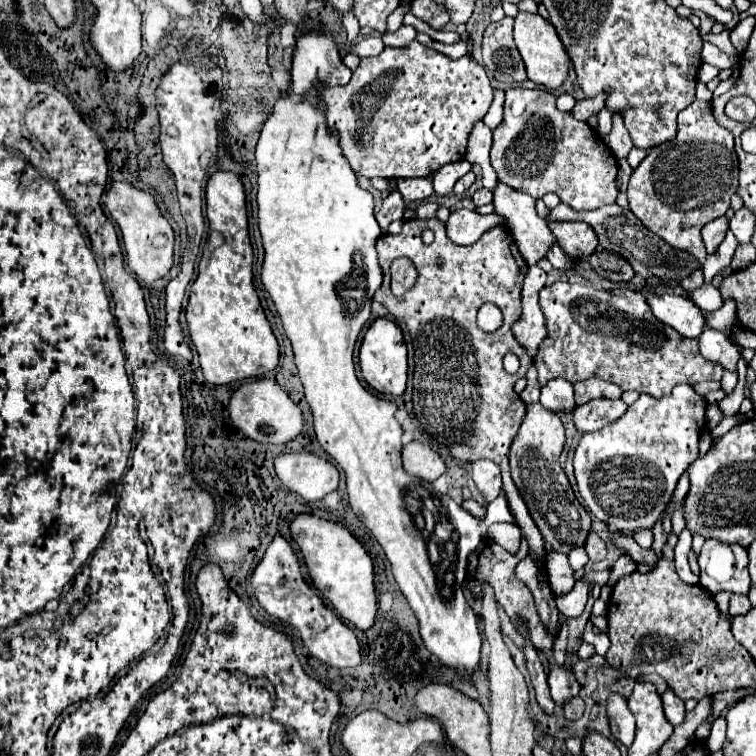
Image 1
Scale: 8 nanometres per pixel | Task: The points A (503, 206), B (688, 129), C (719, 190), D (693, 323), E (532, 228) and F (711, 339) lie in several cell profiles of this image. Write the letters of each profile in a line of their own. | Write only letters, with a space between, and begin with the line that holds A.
A E
B C
D
F

